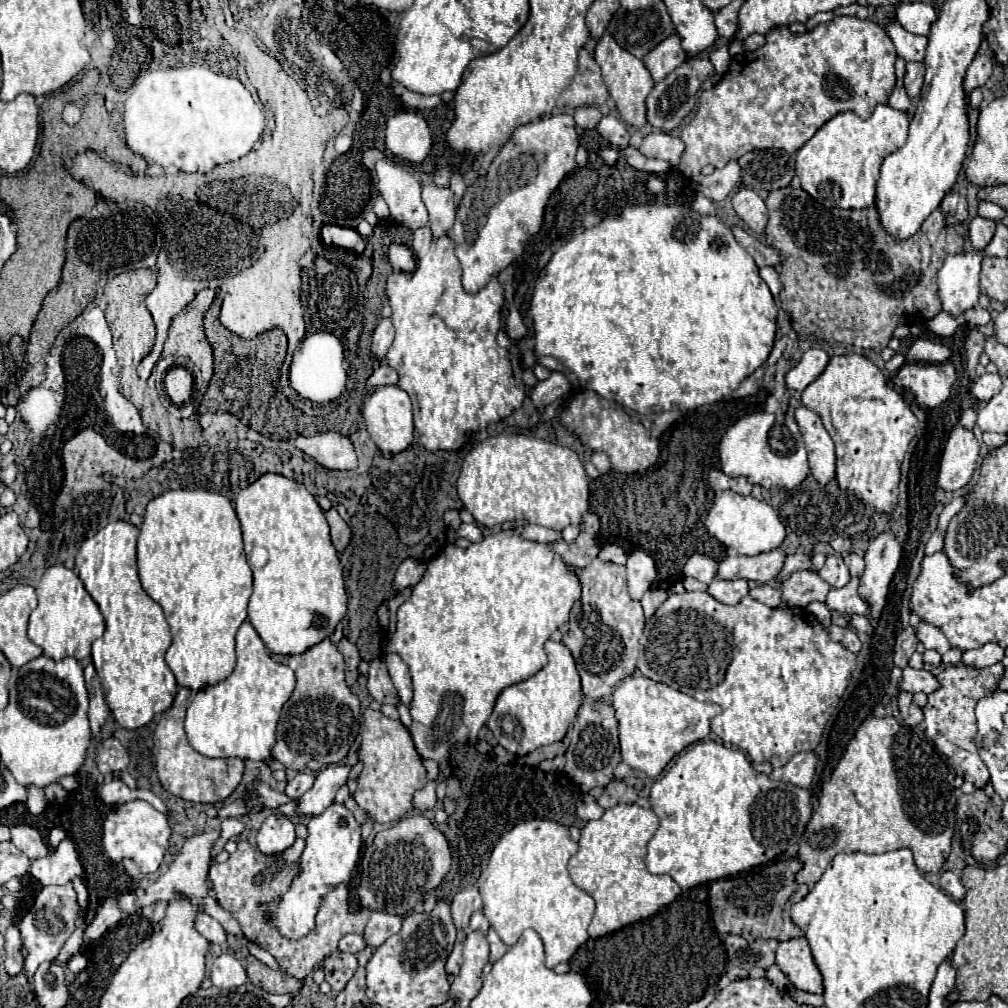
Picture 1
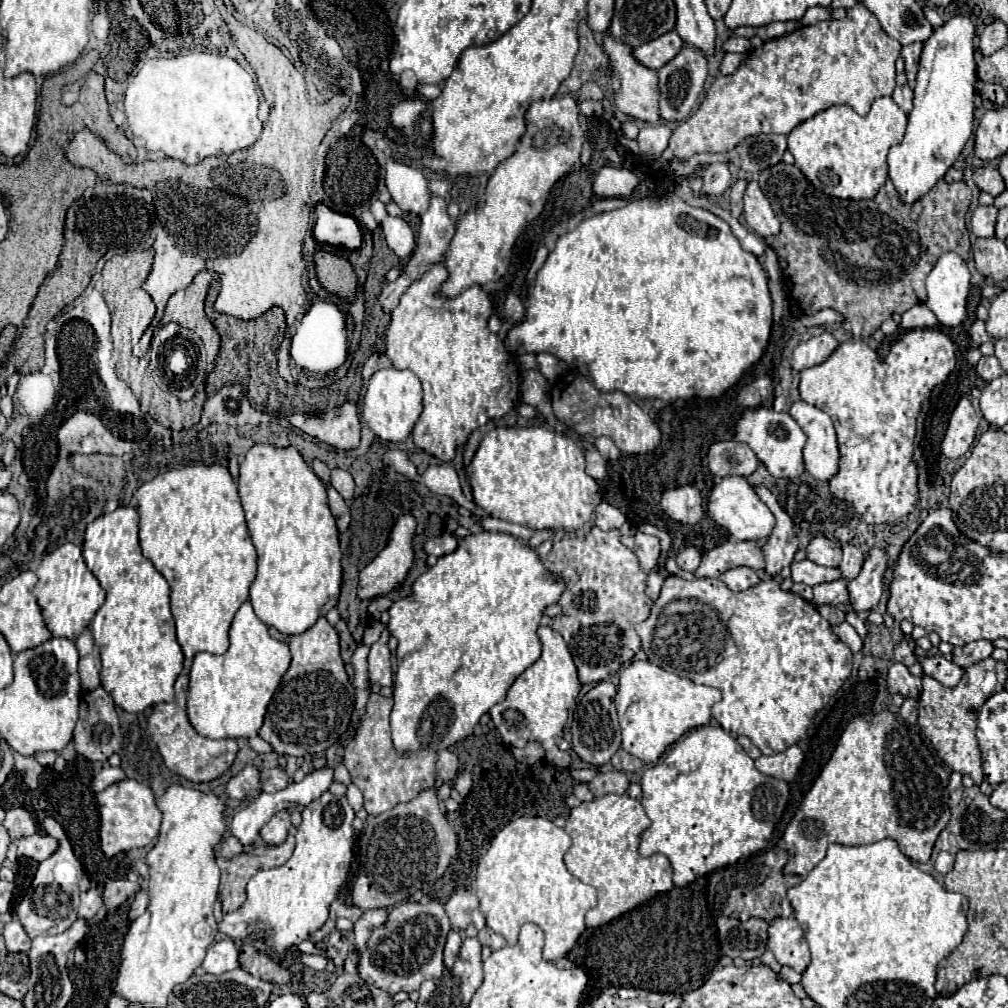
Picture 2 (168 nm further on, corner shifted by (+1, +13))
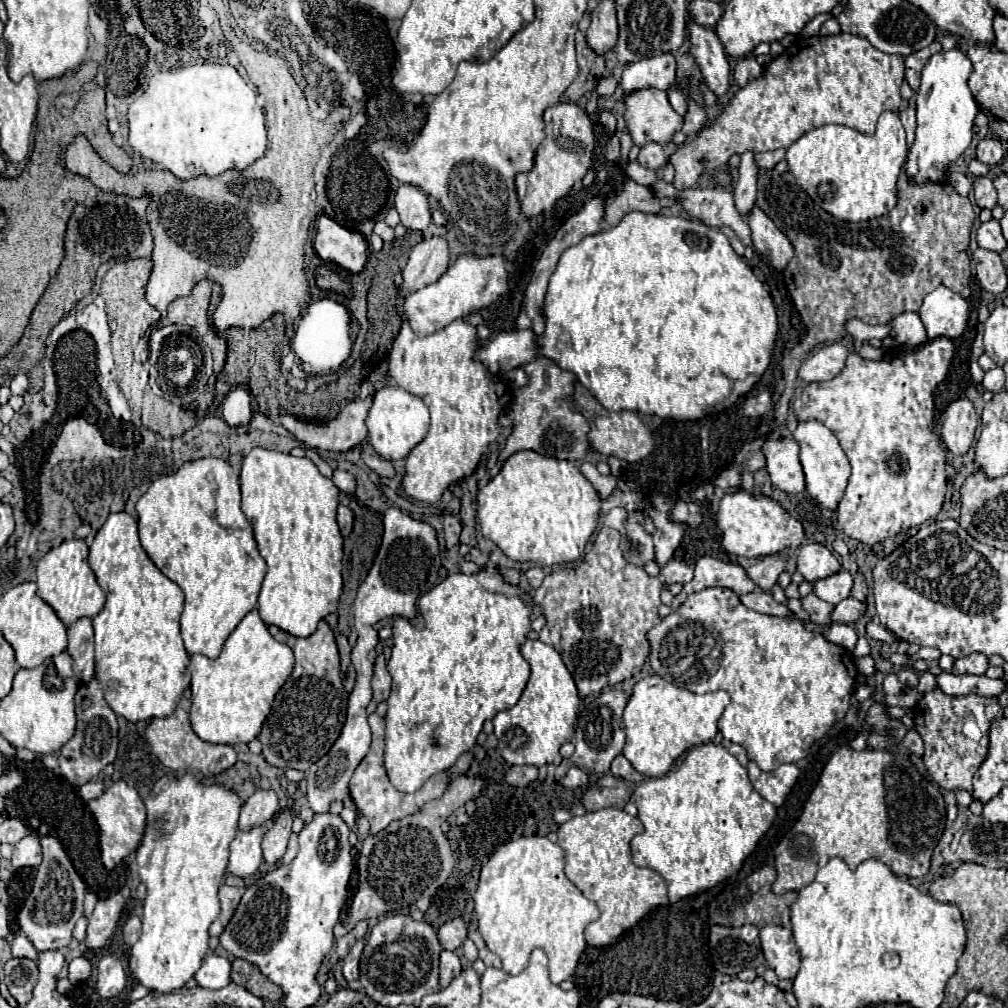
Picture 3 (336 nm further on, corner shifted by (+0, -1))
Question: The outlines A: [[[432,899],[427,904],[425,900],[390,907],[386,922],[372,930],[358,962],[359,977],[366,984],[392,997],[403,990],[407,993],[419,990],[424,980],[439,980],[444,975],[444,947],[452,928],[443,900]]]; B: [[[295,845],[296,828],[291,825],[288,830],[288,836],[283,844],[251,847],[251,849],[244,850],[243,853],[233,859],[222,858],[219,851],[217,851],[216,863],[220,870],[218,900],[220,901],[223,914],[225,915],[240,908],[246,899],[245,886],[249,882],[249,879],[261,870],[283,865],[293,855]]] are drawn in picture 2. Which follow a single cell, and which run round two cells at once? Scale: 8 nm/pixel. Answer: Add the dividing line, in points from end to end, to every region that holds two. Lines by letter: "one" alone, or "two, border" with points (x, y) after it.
A: one
B: one

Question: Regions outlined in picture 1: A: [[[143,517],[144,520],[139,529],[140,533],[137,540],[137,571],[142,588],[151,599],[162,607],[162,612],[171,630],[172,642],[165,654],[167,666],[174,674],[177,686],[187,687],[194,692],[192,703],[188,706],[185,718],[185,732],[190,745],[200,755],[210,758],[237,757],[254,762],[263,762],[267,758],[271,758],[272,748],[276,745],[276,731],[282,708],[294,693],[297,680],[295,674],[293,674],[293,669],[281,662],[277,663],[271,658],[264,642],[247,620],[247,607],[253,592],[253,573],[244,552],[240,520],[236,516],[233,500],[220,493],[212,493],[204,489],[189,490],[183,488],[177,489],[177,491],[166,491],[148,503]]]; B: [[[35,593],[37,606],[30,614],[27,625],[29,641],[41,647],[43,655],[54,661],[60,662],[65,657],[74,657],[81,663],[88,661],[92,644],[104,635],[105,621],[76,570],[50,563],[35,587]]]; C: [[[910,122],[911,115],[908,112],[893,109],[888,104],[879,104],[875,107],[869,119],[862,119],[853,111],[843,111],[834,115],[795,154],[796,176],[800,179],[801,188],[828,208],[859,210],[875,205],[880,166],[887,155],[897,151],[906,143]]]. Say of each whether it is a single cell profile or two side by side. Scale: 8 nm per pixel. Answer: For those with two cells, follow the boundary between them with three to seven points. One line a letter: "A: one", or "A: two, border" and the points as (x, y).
A: two, border (246, 620), (235, 632), (236, 659), (231, 673), (215, 684), (206, 686), (194, 693)
B: one
C: one

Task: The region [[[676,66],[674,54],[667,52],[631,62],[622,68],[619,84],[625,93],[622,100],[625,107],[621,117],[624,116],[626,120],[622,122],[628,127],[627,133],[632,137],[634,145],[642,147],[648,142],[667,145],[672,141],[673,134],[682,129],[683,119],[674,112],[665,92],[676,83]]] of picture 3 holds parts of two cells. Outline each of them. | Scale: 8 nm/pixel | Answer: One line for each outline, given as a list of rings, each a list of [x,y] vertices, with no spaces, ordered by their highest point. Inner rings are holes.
[[[671,52],[643,58],[622,68],[619,84],[625,95],[646,88],[666,90],[676,83],[676,66],[676,58]]]
[[[658,88],[633,90],[625,95],[622,101],[625,107],[621,117],[624,116],[626,120],[622,122],[628,127],[627,133],[632,137],[634,145],[642,147],[648,142],[667,145],[672,141],[673,134],[682,129],[683,119],[672,109],[665,90],[658,90]]]

